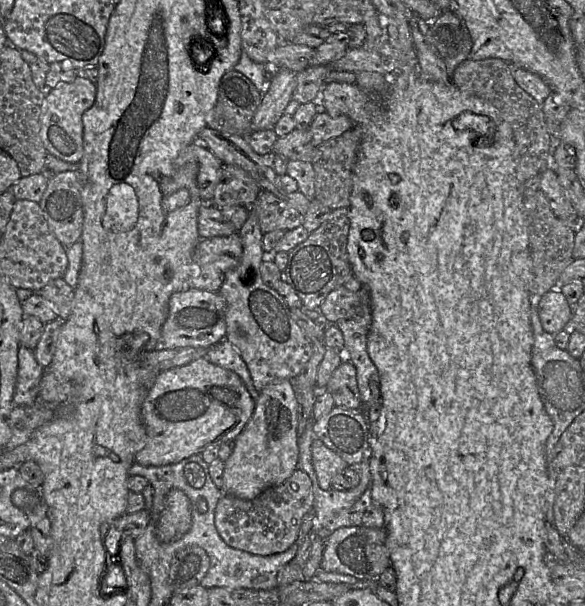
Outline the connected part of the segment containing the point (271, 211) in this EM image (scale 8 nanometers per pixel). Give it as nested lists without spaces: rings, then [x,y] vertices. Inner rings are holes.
[[[260,190],[248,211],[249,209],[254,209],[256,212],[261,231],[264,234],[276,230],[292,230],[304,222],[304,215],[288,202],[267,190]]]

